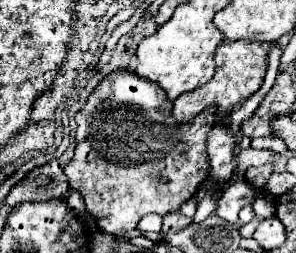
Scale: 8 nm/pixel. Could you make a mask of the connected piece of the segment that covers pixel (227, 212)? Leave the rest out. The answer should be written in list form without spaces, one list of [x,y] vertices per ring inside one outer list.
[[[234,181],[230,187],[224,189],[222,199],[218,201],[218,207],[214,213],[222,219],[226,219],[228,223],[238,223],[238,213],[244,205],[252,205],[254,203],[254,189],[250,187],[250,183],[246,181]]]

